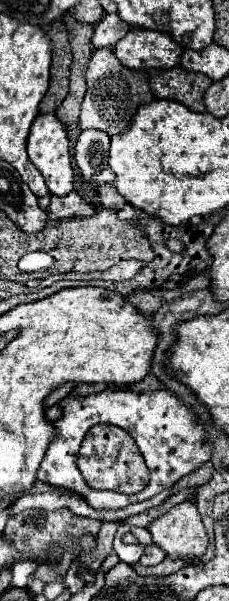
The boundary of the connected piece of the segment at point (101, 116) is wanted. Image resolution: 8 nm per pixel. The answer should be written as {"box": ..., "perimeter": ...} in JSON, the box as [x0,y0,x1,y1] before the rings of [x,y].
{"box":[79,47,153,135],"perimeter":[[[107,47],[93,51],[85,79],[87,79],[87,93],[81,103],[81,115],[79,115],[81,129],[101,129],[107,135],[121,133],[123,129],[129,127],[137,107],[153,101],[147,73],[127,69]]]}

